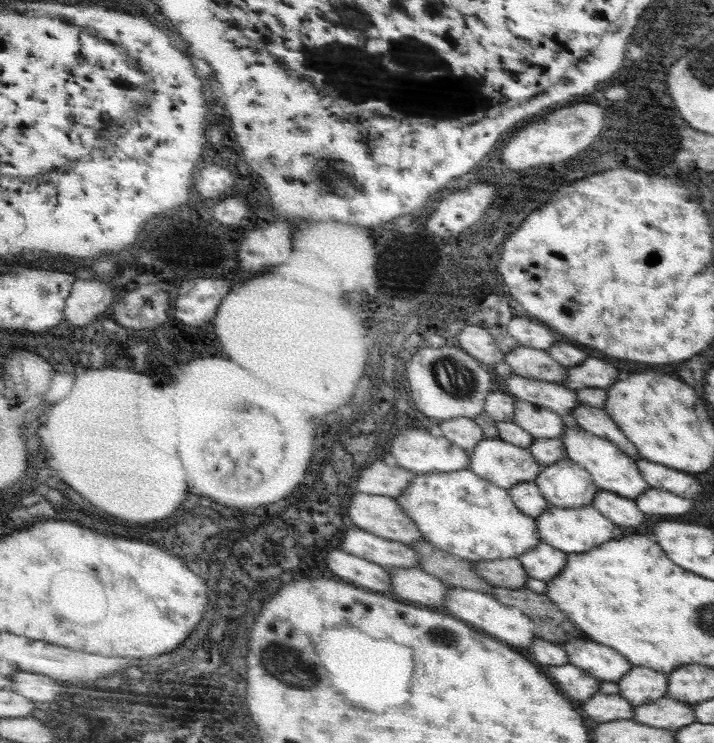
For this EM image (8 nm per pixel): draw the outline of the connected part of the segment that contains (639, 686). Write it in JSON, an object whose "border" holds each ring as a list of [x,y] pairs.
{"border":[[[631,666],[631,670],[627,670],[627,674],[623,674],[615,684],[619,686],[617,696],[627,700],[631,706],[653,704],[667,696],[667,676],[647,666]]]}

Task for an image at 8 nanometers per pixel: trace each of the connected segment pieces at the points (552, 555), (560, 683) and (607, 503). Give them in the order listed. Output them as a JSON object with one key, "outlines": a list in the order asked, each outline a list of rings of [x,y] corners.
{"outlines":[[[[539,542],[535,548],[523,552],[521,556],[517,556],[517,560],[521,562],[523,570],[525,570],[525,576],[529,578],[537,578],[537,580],[551,580],[555,578],[563,564],[565,564],[565,552],[545,544],[545,542]]],[[[561,664],[561,666],[547,666],[545,674],[555,688],[567,698],[567,700],[577,700],[577,702],[587,702],[591,696],[597,692],[597,678],[591,674],[571,666],[571,664]]],[[[595,490],[589,506],[599,510],[599,514],[603,514],[615,526],[639,526],[643,522],[643,514],[637,510],[633,500],[621,498],[607,490]]]]}

